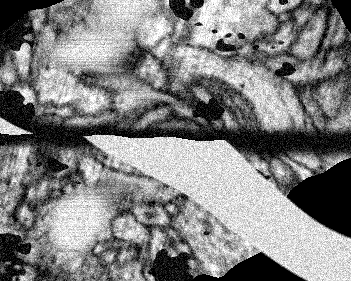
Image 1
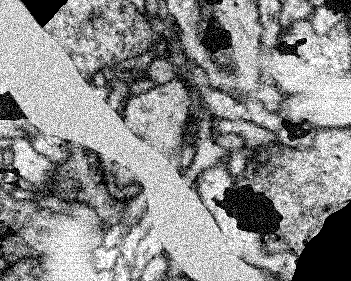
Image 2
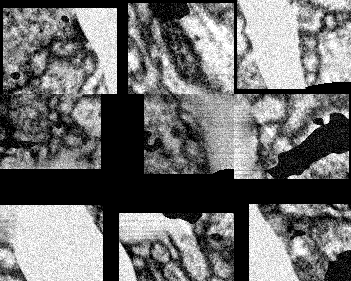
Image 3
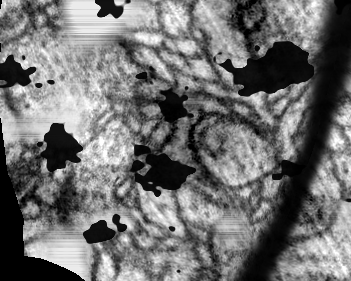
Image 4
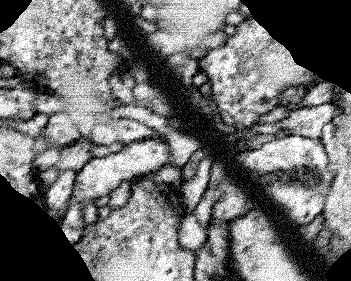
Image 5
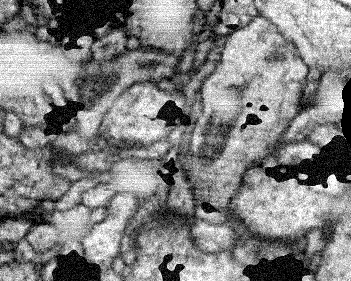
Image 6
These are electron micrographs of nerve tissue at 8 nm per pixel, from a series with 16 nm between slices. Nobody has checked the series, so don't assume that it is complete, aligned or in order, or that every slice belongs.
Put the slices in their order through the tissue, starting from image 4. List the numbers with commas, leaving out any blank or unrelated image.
4, 2, 5, 3, 1, 6

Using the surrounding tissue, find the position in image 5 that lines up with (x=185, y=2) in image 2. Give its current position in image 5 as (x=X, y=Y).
(x=275, y=158)

